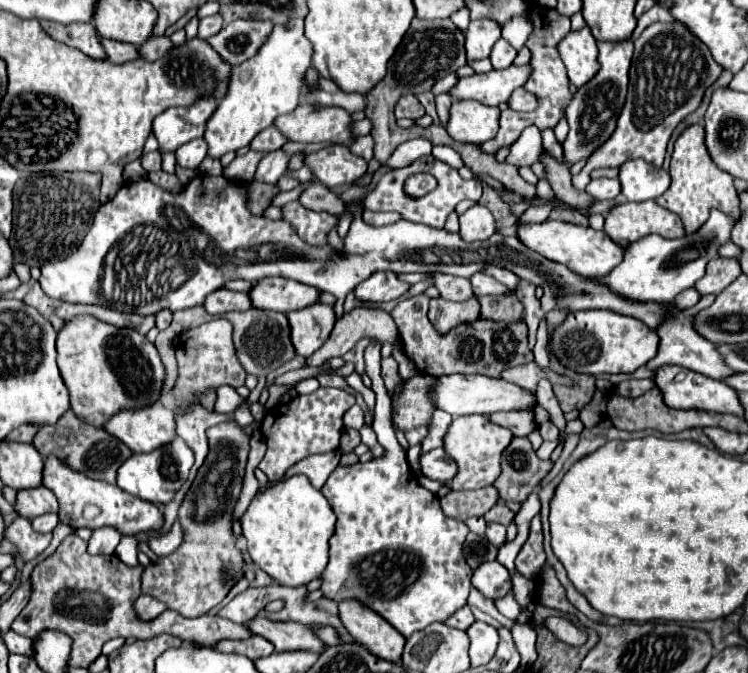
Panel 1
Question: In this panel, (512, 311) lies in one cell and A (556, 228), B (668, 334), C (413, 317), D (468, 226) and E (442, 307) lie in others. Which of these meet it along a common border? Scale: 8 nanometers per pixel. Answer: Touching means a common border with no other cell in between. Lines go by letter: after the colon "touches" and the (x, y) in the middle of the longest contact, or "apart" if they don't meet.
A: apart
B: apart
C: touches (500, 321)
D: apart
E: touches (480, 306)

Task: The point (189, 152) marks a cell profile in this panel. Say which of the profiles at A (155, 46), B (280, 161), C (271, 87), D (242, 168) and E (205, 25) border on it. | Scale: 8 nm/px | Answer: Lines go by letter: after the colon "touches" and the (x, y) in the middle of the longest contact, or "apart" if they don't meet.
A: apart
B: apart
C: touches (206, 144)
D: apart
E: apart

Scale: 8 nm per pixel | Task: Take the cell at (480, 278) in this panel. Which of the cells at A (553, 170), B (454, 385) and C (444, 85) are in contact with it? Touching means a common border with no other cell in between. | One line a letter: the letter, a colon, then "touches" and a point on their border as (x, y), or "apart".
A: apart
B: apart
C: apart

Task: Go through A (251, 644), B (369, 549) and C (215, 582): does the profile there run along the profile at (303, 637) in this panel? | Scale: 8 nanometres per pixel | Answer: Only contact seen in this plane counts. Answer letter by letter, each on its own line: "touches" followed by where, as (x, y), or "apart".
A: touches (266, 639)
B: apart
C: apart

